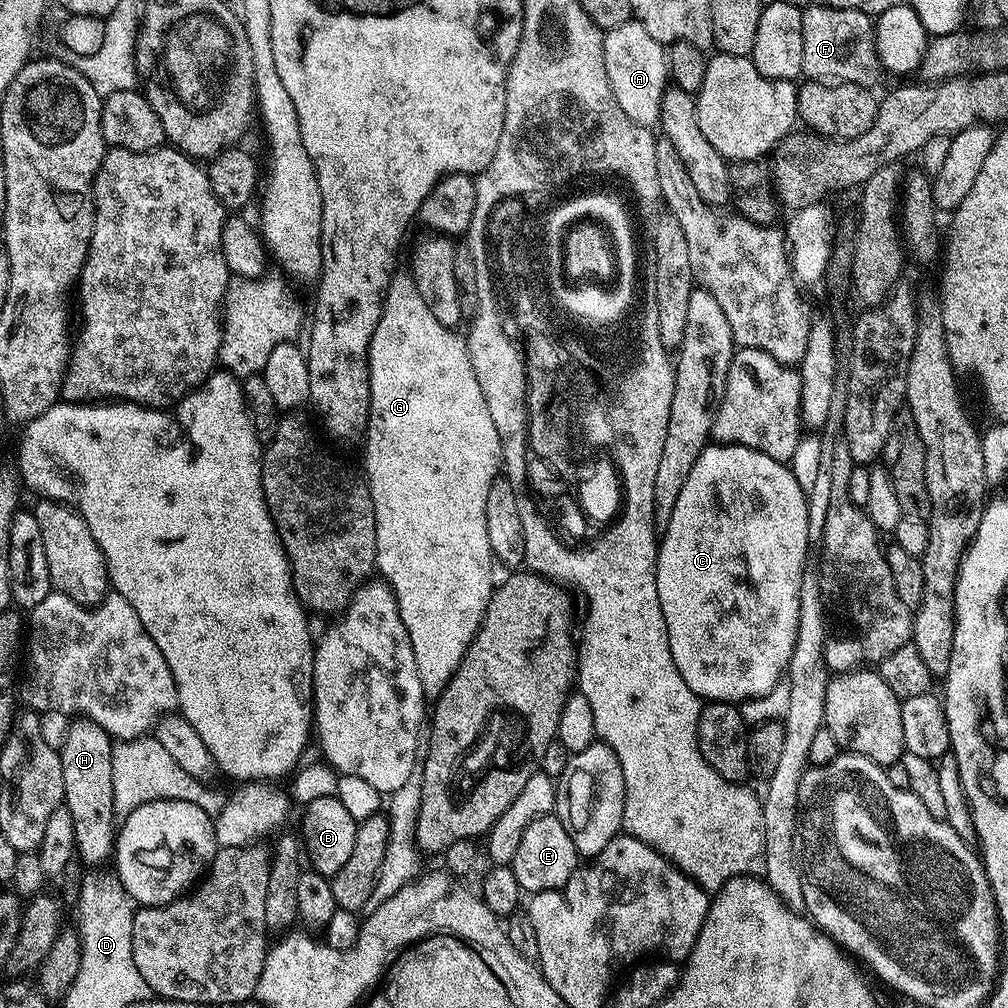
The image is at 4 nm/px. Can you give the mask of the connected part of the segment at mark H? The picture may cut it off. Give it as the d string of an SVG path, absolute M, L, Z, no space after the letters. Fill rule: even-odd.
M76 718L69 723L60 747L62 762L63 807L73 816L75 847L78 856L88 862L96 862L114 850L110 822L113 808L112 746L113 737L89 718Z

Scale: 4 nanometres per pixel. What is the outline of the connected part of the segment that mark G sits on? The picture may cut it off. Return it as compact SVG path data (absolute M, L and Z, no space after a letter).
M393 275L392 284L388 287L384 298L384 309L380 315L378 326L372 335L368 347L368 377L370 378L370 414L368 415L368 431L364 444L364 468L368 489L374 502L374 518L378 546L376 547L376 568L379 575L391 586L396 596L398 610L402 614L402 622L410 634L410 644L414 646L414 660L418 662L418 678L422 678L422 690L429 701L435 702L442 690L450 682L450 678L458 670L466 650L476 638L482 618L488 609L488 603L494 591L492 584L492 568L494 557L490 550L490 537L486 534L486 494L490 494L490 486L502 472L504 450L500 445L498 430L494 430L490 410L486 410L486 400L482 396L482 386L474 374L474 366L470 362L468 342L459 331L447 328L426 306L426 298L418 294L416 284L411 275Z

